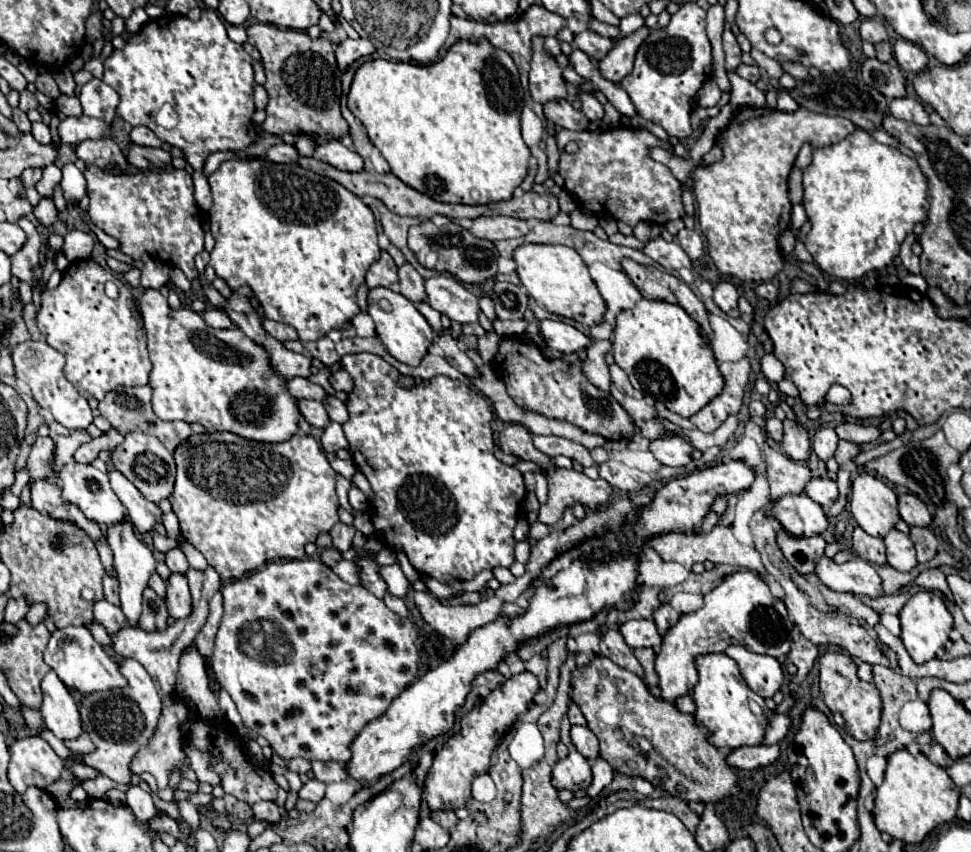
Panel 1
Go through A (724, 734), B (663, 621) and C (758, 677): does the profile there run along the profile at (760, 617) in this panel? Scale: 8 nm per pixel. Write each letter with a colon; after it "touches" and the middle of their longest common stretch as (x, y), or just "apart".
A: touches (696, 667)
B: touches (671, 626)
C: touches (750, 650)

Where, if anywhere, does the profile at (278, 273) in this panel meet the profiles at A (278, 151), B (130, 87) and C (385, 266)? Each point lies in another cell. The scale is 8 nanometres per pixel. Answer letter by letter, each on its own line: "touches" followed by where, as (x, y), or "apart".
A: touches (279, 162)
B: touches (210, 194)
C: touches (372, 264)

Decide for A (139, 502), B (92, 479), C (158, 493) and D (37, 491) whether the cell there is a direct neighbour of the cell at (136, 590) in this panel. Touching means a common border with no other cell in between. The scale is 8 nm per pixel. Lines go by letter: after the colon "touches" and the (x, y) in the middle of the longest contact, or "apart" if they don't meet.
A: touches (130, 520)
B: touches (116, 523)
C: apart
D: touches (105, 536)

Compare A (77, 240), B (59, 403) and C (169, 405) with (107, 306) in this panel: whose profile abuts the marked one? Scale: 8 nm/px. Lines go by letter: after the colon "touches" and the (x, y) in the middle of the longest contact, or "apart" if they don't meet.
A: touches (80, 260)
B: touches (63, 368)
C: touches (146, 341)

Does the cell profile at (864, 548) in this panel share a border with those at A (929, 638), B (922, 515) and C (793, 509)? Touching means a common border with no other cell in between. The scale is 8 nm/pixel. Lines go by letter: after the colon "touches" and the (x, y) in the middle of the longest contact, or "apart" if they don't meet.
A: apart
B: apart
C: apart

